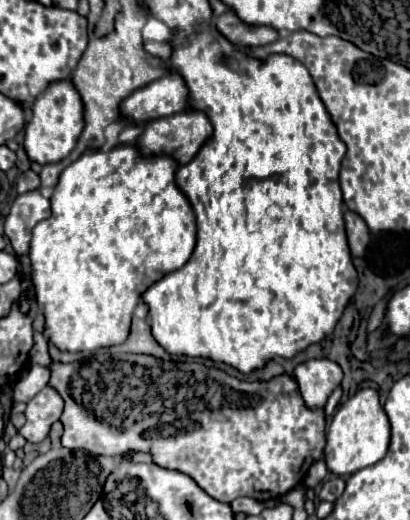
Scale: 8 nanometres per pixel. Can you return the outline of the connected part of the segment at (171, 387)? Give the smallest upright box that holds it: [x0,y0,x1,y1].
[32,332,326,502]

